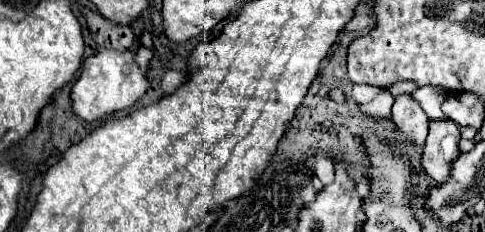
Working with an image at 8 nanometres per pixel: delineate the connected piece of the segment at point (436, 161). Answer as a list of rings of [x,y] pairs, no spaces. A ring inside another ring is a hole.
[[[429,119],[429,135],[423,149],[423,169],[437,181],[449,181],[453,161],[461,155],[461,127],[453,119]]]

